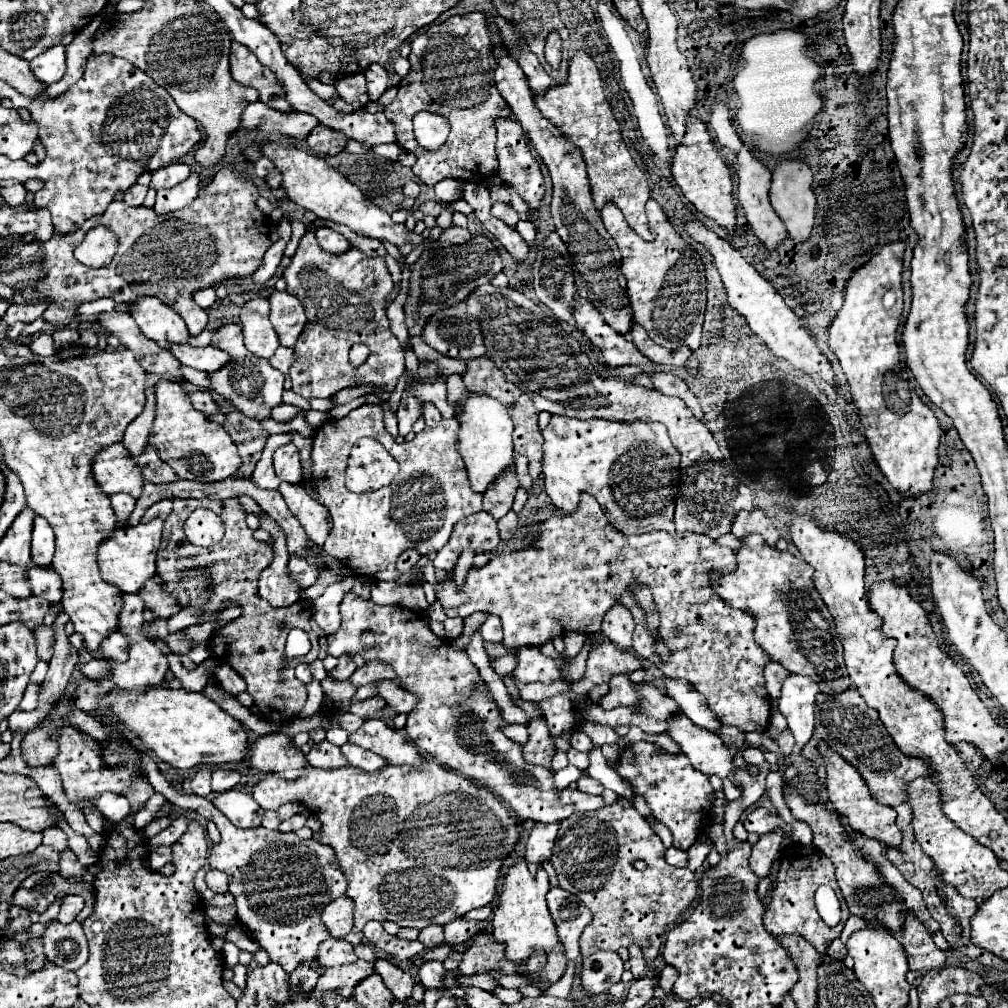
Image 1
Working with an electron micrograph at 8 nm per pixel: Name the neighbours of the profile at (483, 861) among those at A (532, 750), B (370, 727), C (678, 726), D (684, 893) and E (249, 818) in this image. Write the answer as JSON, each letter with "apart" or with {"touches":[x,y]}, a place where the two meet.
{"A":"apart","B":{"touches":[408,765]},"C":"apart","D":"apart","E":{"touches":[255,800]}}

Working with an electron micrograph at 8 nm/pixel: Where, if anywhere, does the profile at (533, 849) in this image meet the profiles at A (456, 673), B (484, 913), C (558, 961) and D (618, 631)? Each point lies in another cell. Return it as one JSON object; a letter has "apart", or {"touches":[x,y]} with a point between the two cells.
{"A":{"touches":[546,822]},"B":"apart","C":{"touches":[529,869]},"D":"apart"}

